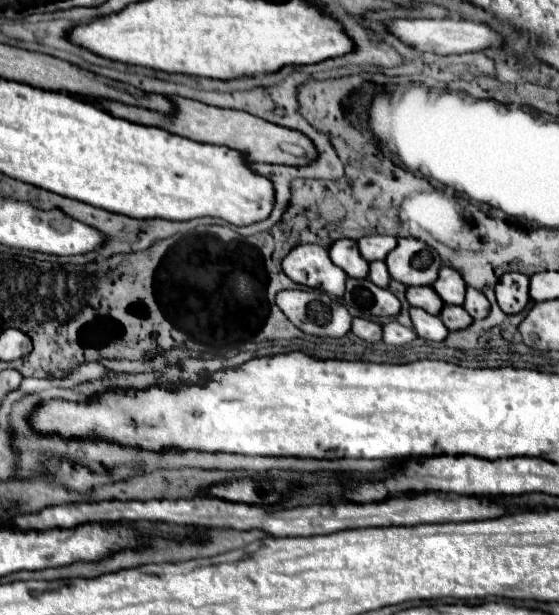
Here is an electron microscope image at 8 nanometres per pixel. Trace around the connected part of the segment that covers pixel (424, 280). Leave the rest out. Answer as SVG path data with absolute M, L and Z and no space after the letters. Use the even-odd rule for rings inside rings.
M399 238L397 248L389 252L385 262L387 262L391 278L405 284L405 286L429 286L437 280L437 274L441 268L439 254L433 248L429 248L425 242L415 240L415 238Z

